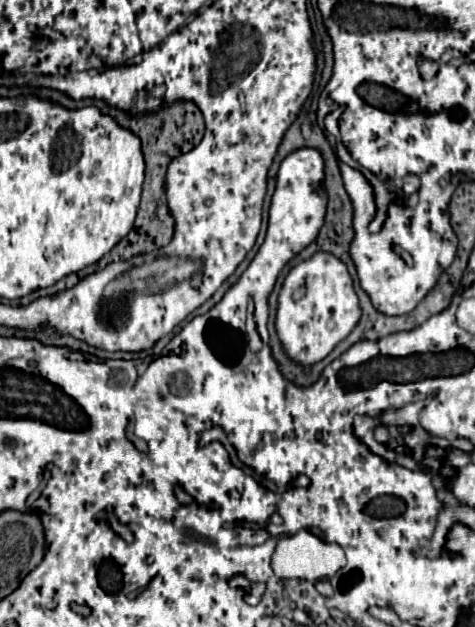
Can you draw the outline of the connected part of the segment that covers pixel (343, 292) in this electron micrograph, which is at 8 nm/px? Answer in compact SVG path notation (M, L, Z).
M317 252L309 260L293 266L285 276L277 300L275 328L285 354L295 364L309 368L321 362L345 336L349 336L359 318L361 308L353 290L353 280L337 256Z

